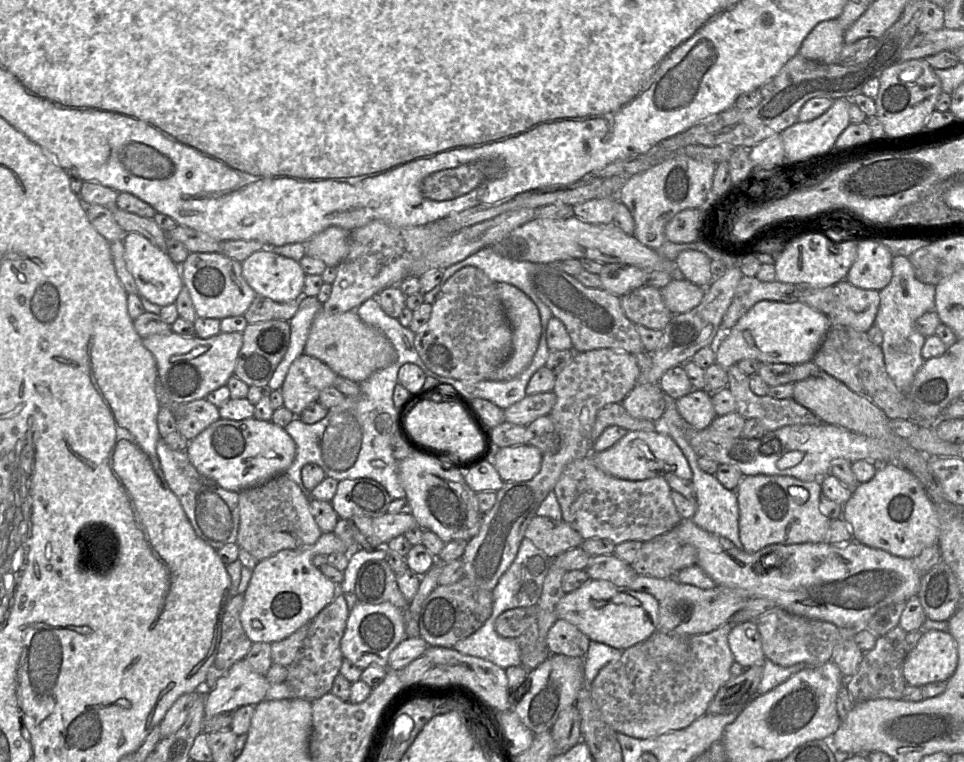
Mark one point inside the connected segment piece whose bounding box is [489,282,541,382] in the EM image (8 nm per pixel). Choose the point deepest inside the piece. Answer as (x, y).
(523, 316)

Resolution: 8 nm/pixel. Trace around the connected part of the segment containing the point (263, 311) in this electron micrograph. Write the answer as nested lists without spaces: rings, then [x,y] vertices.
[[[257,295],[243,314],[248,323],[267,320],[290,321],[298,311],[300,299],[288,303],[275,302]]]

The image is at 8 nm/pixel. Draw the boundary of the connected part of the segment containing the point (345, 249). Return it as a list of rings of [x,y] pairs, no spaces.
[[[330,226],[305,243],[306,255],[322,260],[327,266],[338,267],[349,252],[349,240],[349,231]]]

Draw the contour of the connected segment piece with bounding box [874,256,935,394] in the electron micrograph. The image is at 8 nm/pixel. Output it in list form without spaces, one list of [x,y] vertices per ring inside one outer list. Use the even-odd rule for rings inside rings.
[[[908,257],[892,259],[893,277],[888,286],[879,291],[880,305],[874,325],[883,333],[881,349],[885,369],[895,386],[907,393],[916,373],[924,363],[921,350],[926,338],[915,329],[916,320],[935,308],[935,286],[920,282]]]

